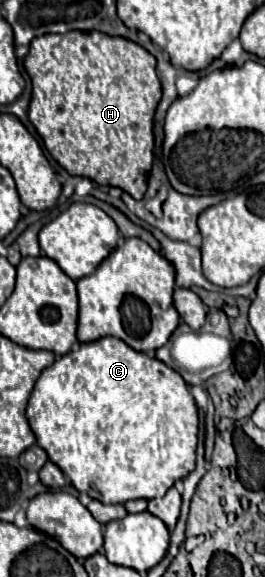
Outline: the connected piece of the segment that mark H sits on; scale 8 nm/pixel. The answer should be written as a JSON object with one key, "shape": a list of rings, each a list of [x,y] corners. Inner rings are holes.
{"shape":[[[68,31],[64,35],[50,33],[32,39],[30,51],[24,57],[24,69],[32,79],[28,117],[48,153],[70,175],[88,177],[98,185],[120,187],[134,199],[142,199],[152,167],[152,119],[162,97],[154,55],[124,37],[110,37],[100,31]]]}

